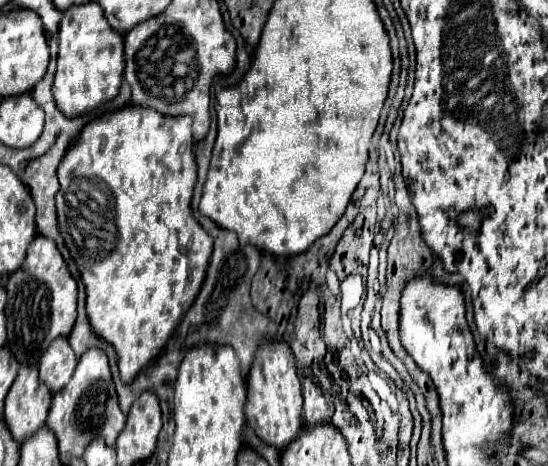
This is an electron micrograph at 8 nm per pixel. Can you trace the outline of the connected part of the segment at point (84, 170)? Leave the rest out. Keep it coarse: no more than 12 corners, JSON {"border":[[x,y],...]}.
{"border":[[124,106],[58,164],[58,228],[120,378],[200,292],[190,116]]}

